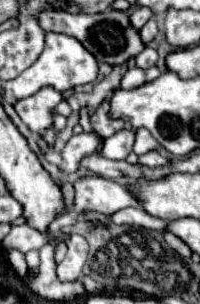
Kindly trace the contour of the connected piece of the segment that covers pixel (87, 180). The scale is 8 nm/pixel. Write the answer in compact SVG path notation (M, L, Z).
M87 175L73 183L75 187L75 211L97 211L101 215L113 215L119 209L135 207L137 201L129 193L127 187L99 177L99 175Z

